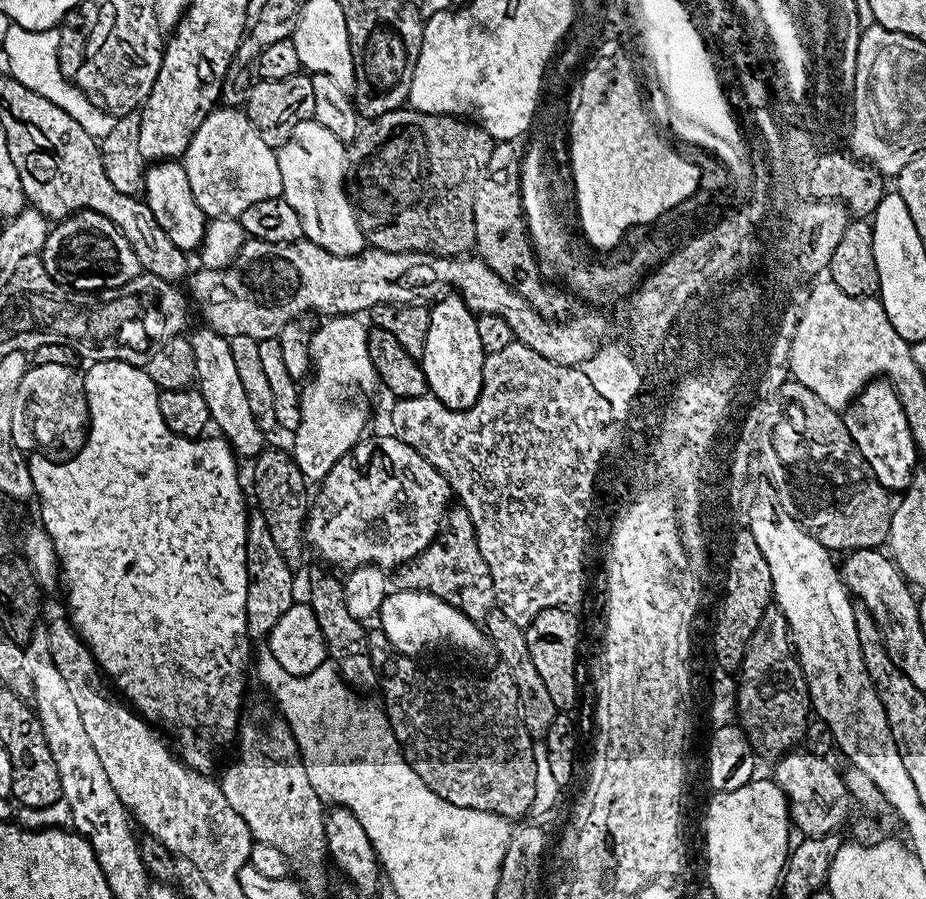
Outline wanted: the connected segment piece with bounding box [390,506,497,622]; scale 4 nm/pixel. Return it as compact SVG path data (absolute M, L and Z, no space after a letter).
M462 506L449 511L443 529L434 542L422 550L422 554L399 565L391 573L390 584L398 592L434 594L434 598L442 598L442 602L454 606L454 610L477 622L487 621L489 614L497 607L490 566L486 566L486 558L482 558L478 550L474 522L470 522L470 514Z

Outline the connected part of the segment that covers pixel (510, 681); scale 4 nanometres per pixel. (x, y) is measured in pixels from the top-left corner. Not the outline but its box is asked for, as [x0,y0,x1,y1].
[378,654,537,822]

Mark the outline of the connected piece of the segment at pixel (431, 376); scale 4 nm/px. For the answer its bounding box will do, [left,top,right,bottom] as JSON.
[418,294,484,409]

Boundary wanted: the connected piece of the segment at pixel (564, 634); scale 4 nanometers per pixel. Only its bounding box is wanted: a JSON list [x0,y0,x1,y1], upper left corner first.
[524,608,580,710]

